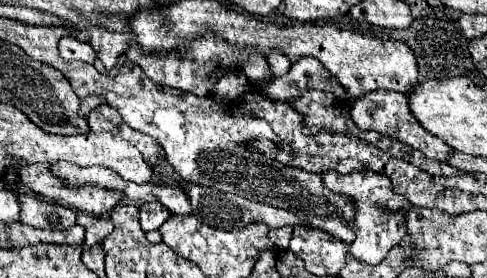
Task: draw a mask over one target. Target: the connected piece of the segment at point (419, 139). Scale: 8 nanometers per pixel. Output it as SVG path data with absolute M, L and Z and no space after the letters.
M384 88L376 90L376 92L370 92L370 94L364 94L362 98L354 100L350 104L350 116L360 130L374 130L374 132L398 138L400 142L420 150L422 154L426 154L432 160L444 162L452 152L452 148L448 148L440 138L436 138L434 134L428 134L428 130L424 130L420 126L420 122L416 120L416 116L412 114L410 106L408 106L408 96L406 94L384 90Z

